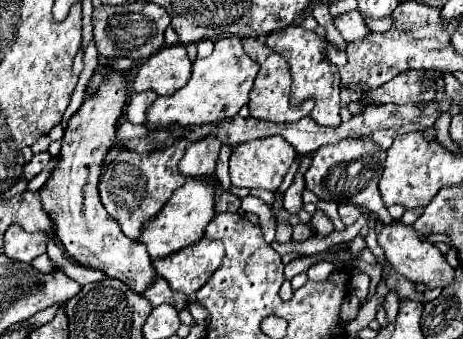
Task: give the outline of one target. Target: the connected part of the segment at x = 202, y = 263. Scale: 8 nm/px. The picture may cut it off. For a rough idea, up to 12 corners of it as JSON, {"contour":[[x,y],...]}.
{"contour":[[202,238],[154,260],[160,278],[186,296],[224,258],[224,244]]}

